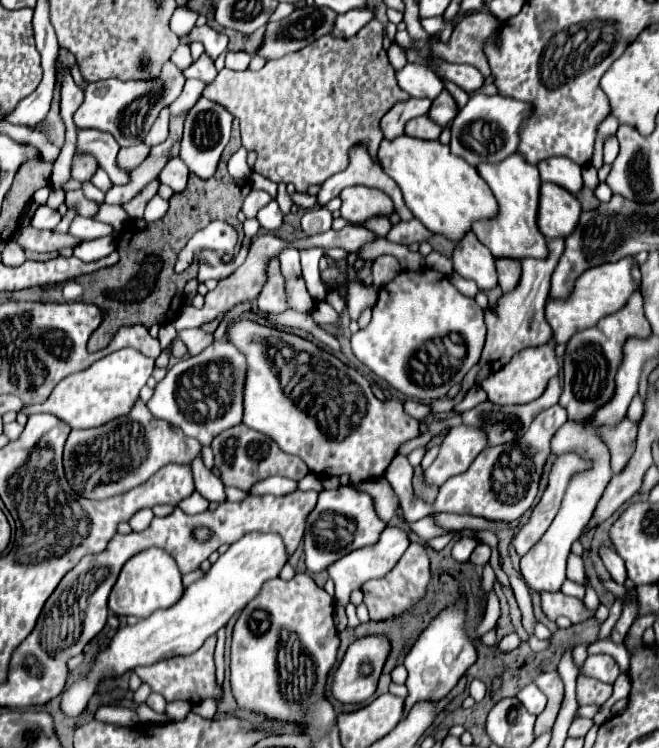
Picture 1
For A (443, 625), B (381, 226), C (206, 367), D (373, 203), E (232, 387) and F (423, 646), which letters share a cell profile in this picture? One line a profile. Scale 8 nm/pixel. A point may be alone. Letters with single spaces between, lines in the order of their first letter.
A F
B
C E
D

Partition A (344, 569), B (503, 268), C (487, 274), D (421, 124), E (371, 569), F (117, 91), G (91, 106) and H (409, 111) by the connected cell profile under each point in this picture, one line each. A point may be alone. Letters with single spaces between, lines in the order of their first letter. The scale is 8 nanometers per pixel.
A E
B
C
D
F G
H

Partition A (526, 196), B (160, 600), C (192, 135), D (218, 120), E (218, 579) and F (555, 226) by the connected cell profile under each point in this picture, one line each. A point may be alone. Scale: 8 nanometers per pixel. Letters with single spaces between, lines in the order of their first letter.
A
B
C D
E
F

